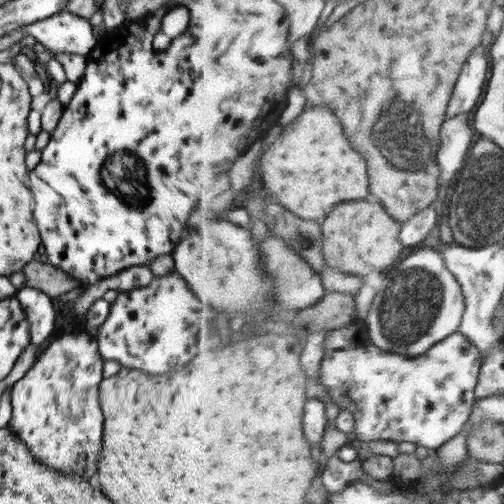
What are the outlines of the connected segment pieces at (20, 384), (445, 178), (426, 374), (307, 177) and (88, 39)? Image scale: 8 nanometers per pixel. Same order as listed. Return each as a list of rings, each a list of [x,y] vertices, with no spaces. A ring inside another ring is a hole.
[[[87,331],[75,334],[75,336],[63,334],[61,338],[53,340],[39,356],[35,357],[25,376],[12,384],[11,417],[6,428],[27,445],[31,457],[37,463],[43,463],[61,473],[83,475],[87,480],[95,472],[97,454],[101,448],[103,416],[97,402],[103,363],[94,336],[90,336]]]
[[[465,114],[447,121],[442,128],[443,144],[439,149],[440,180],[450,186],[457,172],[465,166],[467,154],[473,146],[471,120]]]
[[[342,328],[337,332],[329,331],[327,335],[319,379],[341,410],[355,416],[355,434],[363,444],[371,440],[409,441],[435,451],[463,432],[477,401],[475,388],[483,356],[477,345],[461,331],[451,334],[417,358],[391,354],[359,340],[347,350],[337,350],[333,362],[333,336],[341,334]]]
[[[307,103],[303,112],[293,122],[290,122],[287,128],[283,128],[283,134],[277,138],[277,142],[273,142],[273,146],[263,154],[261,170],[263,170],[263,182],[265,182],[267,190],[271,192],[271,196],[279,198],[279,202],[283,206],[287,206],[293,214],[307,220],[325,218],[339,202],[372,198],[367,160],[355,148],[351,148],[351,144],[345,136],[345,130],[330,104],[311,107]]]
[[[64,10],[24,28],[25,34],[35,38],[38,48],[46,53],[59,51],[85,56],[96,42],[89,21]]]

